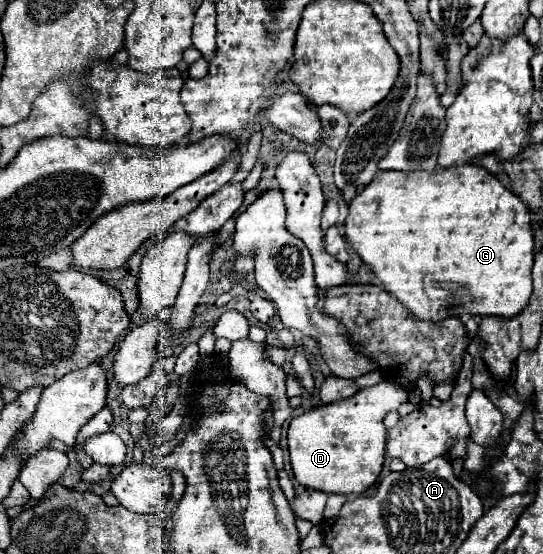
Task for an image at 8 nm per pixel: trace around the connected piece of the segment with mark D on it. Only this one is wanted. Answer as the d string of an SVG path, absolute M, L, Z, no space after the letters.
M382 381L374 387L360 389L350 399L342 399L336 403L320 405L304 415L298 415L290 421L288 427L288 449L290 449L290 463L294 477L300 485L306 485L310 489L318 489L324 493L362 493L366 491L380 475L382 463L384 463L384 445L386 445L386 427L384 417L390 411L396 411L402 403L408 401L408 393L394 383Z

